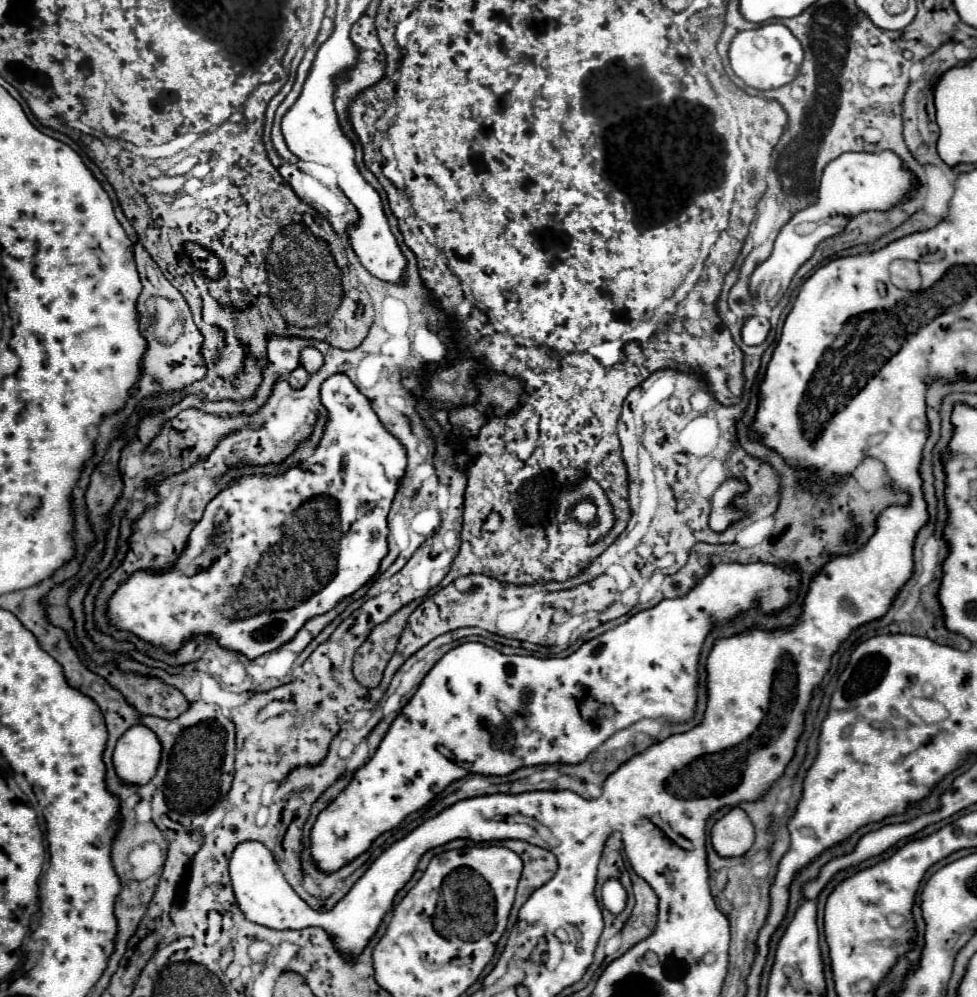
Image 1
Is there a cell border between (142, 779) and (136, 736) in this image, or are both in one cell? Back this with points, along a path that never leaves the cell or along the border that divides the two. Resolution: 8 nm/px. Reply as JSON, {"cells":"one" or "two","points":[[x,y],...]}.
{"cells":"one","points":[[139,763]]}

